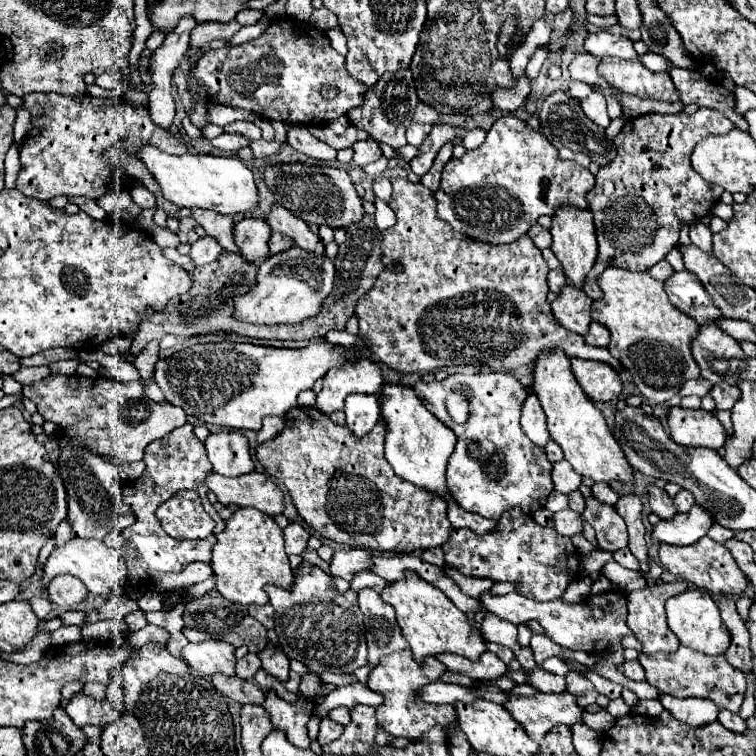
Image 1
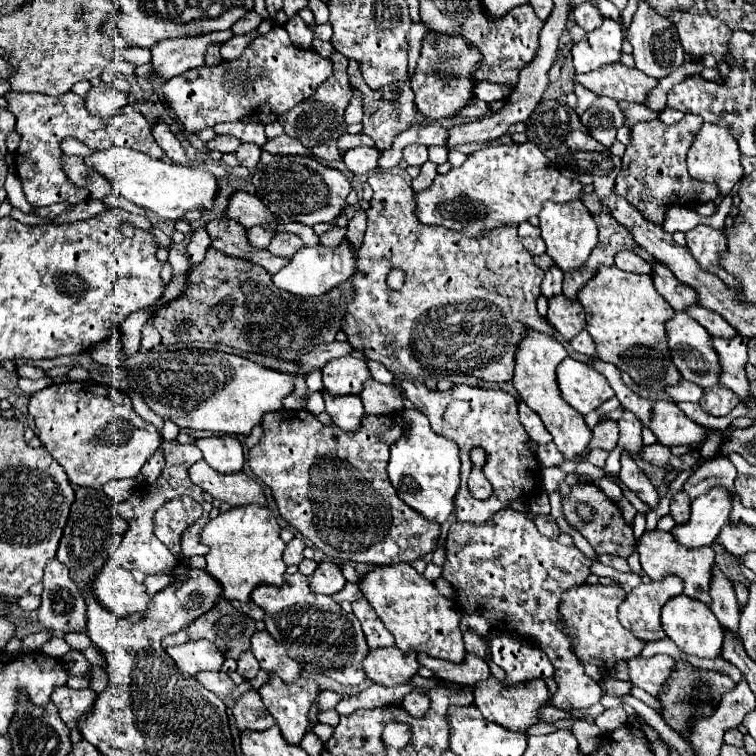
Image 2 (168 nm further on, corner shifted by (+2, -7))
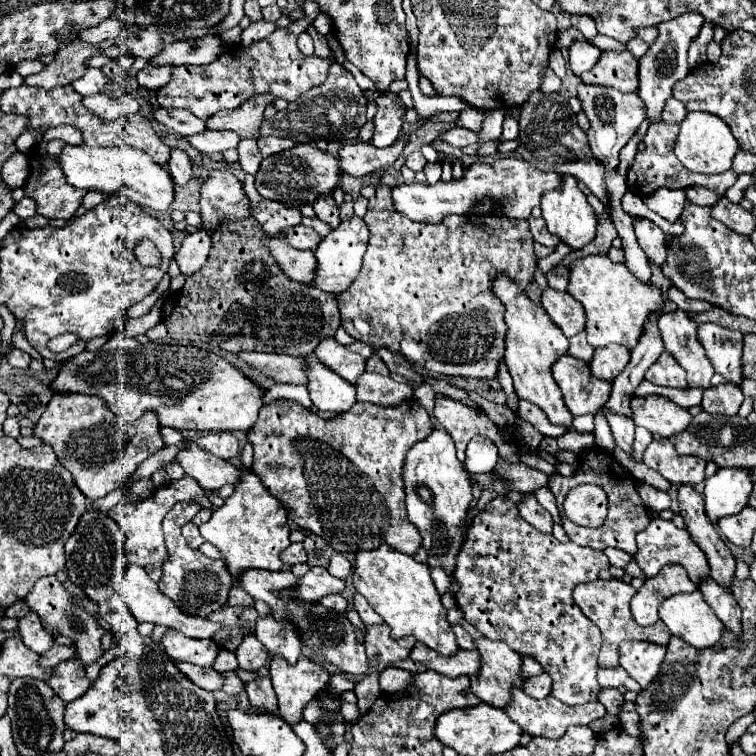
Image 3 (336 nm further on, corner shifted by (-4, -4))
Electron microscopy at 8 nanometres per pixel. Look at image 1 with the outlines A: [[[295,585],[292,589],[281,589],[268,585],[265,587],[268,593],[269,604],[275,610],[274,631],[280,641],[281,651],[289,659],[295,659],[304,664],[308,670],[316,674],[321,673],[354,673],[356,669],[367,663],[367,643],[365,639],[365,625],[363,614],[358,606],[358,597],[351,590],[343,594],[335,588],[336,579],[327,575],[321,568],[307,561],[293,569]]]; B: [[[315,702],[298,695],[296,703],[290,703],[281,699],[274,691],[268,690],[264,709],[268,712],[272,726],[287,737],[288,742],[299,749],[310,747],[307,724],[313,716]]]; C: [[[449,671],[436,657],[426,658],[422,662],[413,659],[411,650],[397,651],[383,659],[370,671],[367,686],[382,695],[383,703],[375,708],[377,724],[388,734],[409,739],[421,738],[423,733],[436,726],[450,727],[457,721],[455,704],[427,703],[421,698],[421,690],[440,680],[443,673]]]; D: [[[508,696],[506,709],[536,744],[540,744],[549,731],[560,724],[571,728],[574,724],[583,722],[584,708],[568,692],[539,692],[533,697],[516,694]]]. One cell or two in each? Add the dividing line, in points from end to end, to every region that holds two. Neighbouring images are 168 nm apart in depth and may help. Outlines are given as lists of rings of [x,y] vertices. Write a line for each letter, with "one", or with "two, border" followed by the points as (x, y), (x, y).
A: one
B: one
C: one
D: one

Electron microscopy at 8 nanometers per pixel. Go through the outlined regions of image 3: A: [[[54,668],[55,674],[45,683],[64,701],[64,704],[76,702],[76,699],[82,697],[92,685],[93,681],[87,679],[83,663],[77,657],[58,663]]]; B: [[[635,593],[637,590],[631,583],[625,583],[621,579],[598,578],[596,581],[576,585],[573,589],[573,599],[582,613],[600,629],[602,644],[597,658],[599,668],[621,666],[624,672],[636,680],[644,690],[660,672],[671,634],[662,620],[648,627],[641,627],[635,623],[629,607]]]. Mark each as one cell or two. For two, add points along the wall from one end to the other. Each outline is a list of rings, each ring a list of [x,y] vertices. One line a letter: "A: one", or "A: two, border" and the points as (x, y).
A: one
B: two, border (666, 647), (644, 640), (624, 641), (618, 650), (619, 665)

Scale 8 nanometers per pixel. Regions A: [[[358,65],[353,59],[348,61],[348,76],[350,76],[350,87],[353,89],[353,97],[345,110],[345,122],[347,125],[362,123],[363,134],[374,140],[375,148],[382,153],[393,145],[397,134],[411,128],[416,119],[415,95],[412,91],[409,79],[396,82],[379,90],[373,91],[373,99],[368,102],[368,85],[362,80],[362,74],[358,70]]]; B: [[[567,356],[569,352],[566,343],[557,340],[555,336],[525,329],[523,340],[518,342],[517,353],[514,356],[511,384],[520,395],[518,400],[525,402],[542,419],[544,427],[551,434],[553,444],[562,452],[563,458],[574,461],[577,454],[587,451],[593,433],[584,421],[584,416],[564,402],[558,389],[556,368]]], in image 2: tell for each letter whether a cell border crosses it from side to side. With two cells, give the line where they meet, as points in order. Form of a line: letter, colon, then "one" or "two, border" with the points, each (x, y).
A: two, border (353, 91), (355, 90), (360, 95), (362, 107), (361, 122)
B: one

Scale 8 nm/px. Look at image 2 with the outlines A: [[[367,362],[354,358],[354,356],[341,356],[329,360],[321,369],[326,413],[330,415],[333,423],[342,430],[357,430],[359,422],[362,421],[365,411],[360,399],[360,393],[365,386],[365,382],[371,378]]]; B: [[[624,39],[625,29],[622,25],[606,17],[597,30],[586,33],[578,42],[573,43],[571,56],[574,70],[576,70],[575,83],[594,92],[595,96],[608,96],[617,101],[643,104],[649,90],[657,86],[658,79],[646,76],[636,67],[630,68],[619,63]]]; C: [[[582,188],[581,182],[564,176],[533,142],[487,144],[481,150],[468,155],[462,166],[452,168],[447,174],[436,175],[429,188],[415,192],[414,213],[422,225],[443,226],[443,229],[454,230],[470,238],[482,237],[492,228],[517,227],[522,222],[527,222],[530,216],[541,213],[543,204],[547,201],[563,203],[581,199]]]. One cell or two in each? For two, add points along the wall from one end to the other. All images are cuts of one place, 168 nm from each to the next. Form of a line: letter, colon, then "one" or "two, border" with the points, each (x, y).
A: two, border (323, 389), (331, 396), (343, 396), (348, 393), (358, 395)
B: two, border (618, 63), (613, 62), (586, 72), (576, 73)
C: one

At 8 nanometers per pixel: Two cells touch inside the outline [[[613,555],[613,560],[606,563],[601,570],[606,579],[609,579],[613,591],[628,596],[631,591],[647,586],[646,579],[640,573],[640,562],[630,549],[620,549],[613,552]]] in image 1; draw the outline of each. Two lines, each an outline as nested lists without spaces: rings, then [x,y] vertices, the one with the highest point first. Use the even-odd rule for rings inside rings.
[[[620,549],[619,551],[613,552],[613,555],[613,560],[619,565],[622,565],[622,567],[626,567],[626,569],[631,569],[633,571],[640,570],[640,562],[634,557],[630,549]]]
[[[614,560],[606,563],[601,571],[606,579],[609,579],[613,591],[622,592],[623,595],[628,596],[631,591],[643,589],[647,586],[647,581],[640,573],[640,570],[626,569],[626,567],[622,567]]]

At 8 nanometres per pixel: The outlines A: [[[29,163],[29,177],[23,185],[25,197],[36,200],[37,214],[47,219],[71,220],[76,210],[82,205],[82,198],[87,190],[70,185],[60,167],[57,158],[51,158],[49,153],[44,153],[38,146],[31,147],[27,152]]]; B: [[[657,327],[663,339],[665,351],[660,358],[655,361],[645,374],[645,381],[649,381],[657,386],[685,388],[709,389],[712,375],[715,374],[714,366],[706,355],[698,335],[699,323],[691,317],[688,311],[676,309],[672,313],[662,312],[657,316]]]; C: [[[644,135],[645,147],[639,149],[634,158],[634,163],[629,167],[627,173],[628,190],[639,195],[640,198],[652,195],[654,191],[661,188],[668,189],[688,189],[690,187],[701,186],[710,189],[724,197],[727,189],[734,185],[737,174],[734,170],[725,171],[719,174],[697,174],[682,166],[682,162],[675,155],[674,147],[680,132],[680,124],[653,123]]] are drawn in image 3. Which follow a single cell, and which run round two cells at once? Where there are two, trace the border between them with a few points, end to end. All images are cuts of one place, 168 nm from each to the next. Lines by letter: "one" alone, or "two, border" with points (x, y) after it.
A: one
B: two, border (665, 351), (685, 371), (687, 385)
C: one

